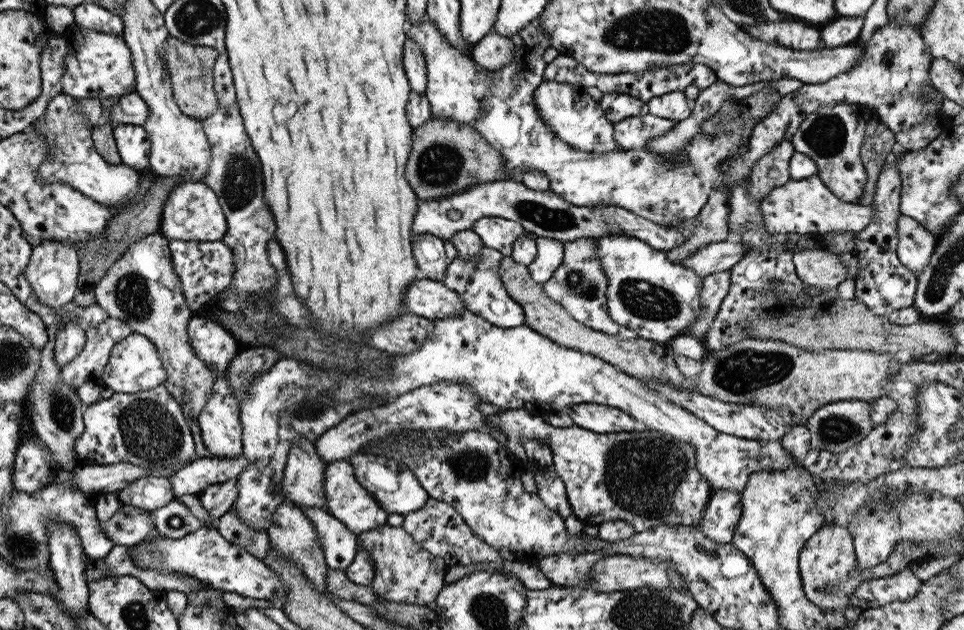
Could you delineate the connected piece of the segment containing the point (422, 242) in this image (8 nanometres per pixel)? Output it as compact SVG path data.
M425 232L414 236L411 243L418 268L425 278L442 281L448 266L444 239Z

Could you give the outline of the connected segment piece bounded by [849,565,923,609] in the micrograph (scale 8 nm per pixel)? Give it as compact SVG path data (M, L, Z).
M909 565L892 576L865 581L849 596L849 604L871 609L898 600L910 600L918 594L922 584Z

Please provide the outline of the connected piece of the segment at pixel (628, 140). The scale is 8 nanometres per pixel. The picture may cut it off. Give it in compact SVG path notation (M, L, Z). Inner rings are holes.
M649 112L641 116L628 117L613 123L615 143L619 148L641 150L646 148L652 138L666 134L676 123Z

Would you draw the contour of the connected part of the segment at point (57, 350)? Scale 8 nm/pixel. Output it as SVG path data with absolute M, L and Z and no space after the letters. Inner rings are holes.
M69 323L58 331L56 345L54 346L54 363L58 367L69 364L84 348L86 343L86 332L80 325Z

